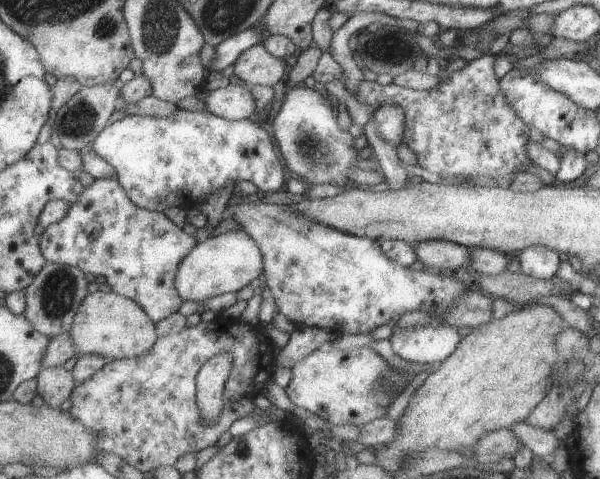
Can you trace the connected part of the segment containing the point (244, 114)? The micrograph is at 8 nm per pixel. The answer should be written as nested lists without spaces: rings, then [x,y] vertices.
[[[229,83],[224,88],[208,91],[203,103],[209,114],[230,121],[249,119],[256,108],[245,83]]]

